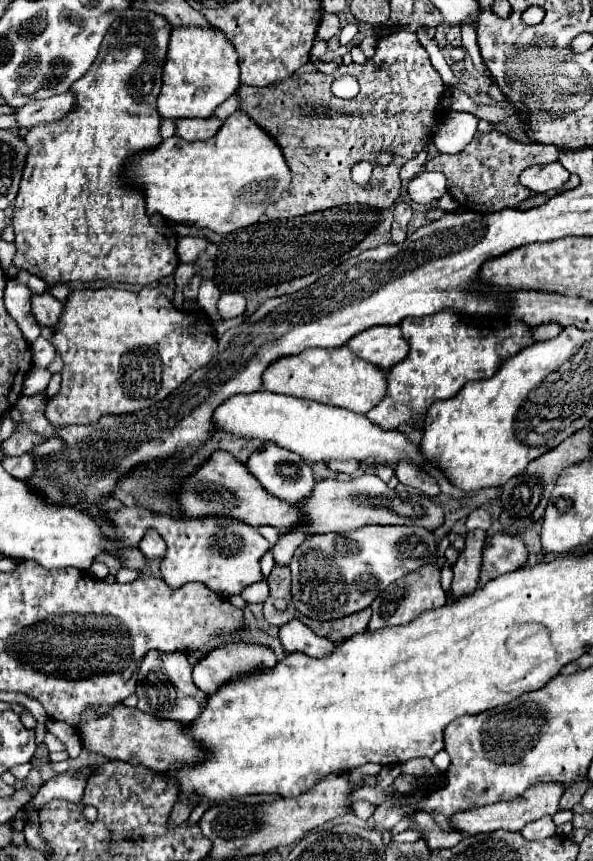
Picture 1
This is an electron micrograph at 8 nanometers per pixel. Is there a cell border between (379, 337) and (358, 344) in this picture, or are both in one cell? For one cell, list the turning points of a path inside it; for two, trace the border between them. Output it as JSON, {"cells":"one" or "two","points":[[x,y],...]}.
{"cells":"one","points":[[380,340]]}

